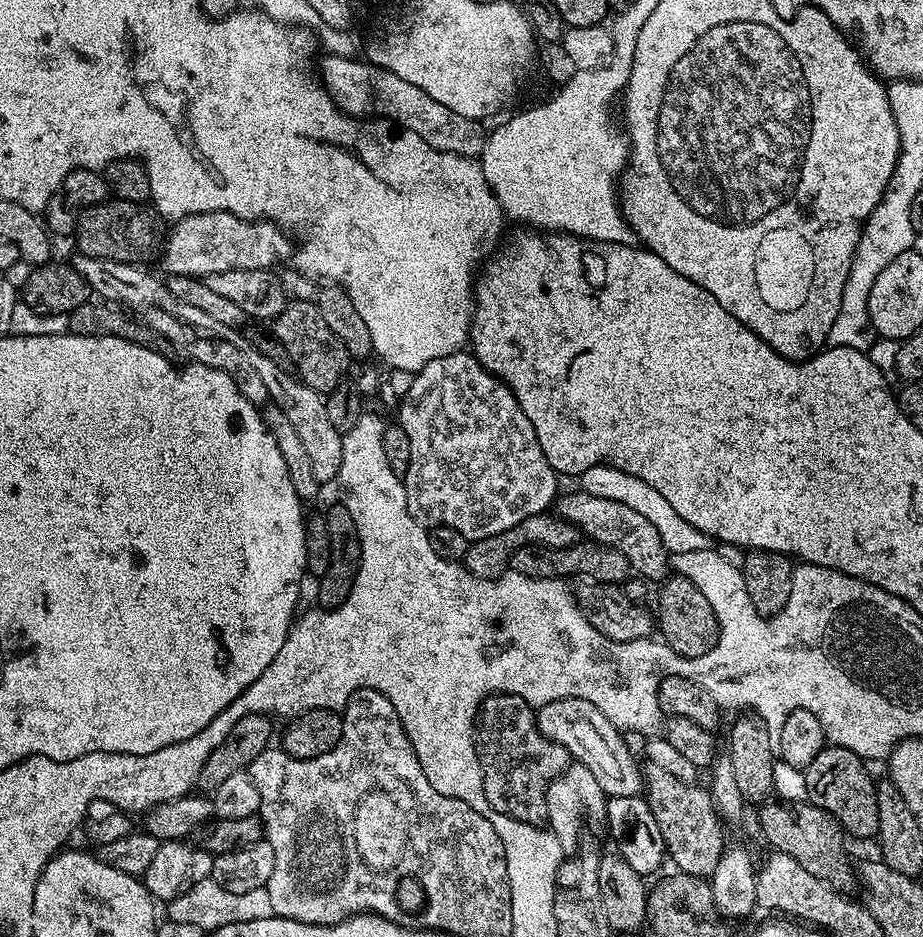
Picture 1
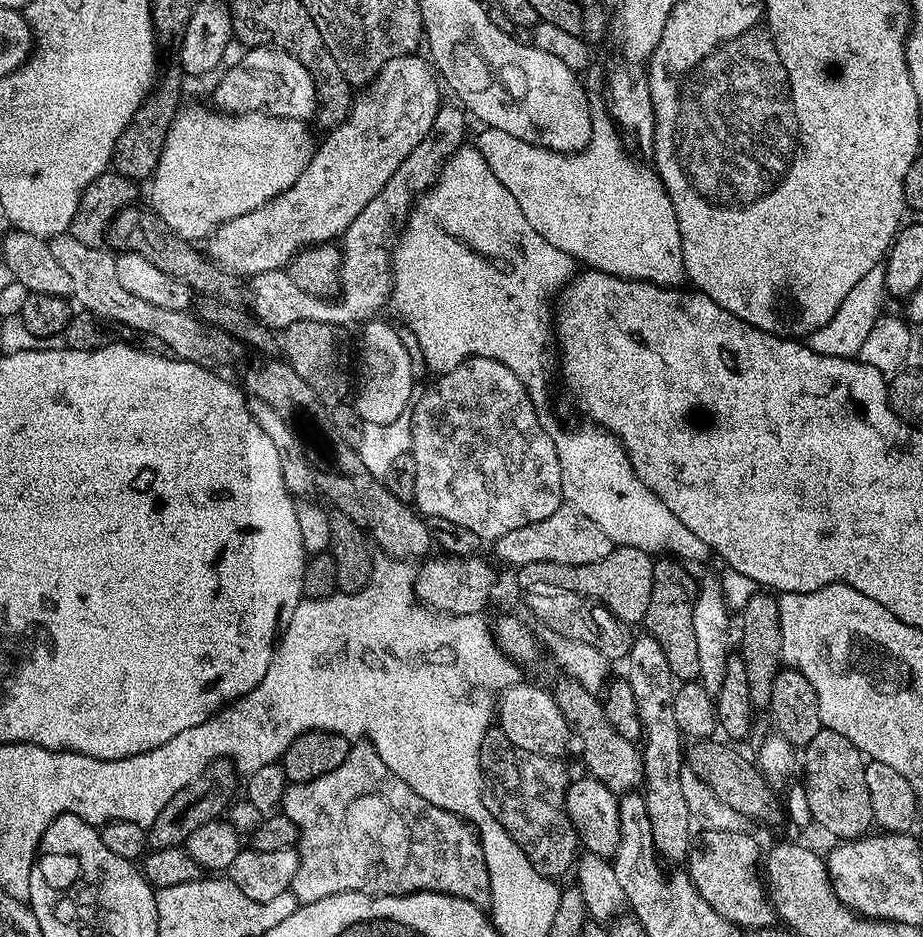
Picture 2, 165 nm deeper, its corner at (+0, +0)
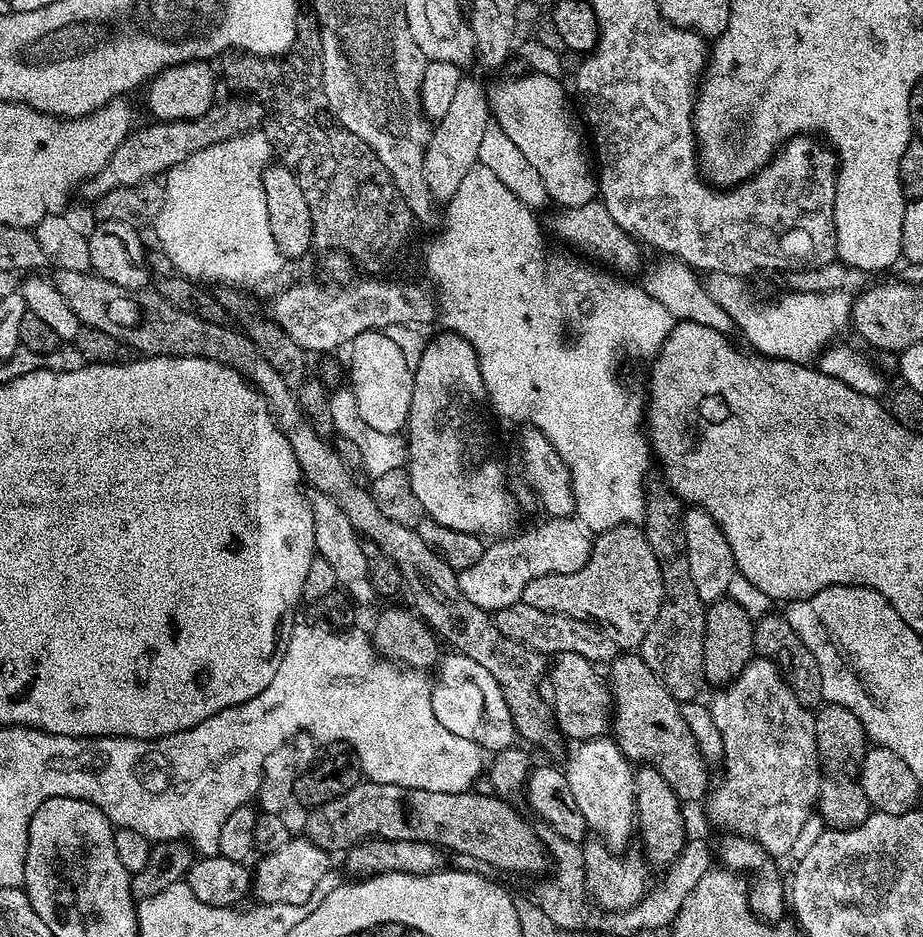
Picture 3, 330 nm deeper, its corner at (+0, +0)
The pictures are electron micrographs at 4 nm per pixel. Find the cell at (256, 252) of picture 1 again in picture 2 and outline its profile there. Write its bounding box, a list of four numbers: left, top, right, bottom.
[207,56,442,278]

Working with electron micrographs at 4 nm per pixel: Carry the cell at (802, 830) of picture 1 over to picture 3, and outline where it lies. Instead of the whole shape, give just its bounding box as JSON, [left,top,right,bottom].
[606,655,710,802]

